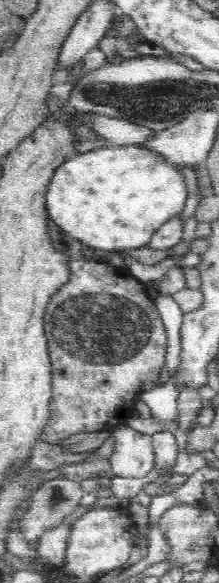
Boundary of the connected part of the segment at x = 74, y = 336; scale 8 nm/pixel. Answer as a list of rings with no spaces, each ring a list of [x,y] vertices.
[[[75,256],[68,261],[69,279],[51,297],[45,313],[44,329],[47,340],[47,348],[51,357],[52,381],[51,381],[51,401],[49,405],[49,419],[44,423],[44,431],[40,433],[42,441],[50,444],[58,444],[62,439],[76,435],[76,433],[90,433],[94,431],[108,430],[113,432],[120,424],[132,418],[136,411],[136,397],[142,392],[140,385],[144,381],[156,381],[160,377],[160,371],[165,366],[165,355],[167,354],[167,332],[161,317],[157,313],[155,301],[150,300],[147,287],[140,280],[130,274],[126,268],[115,267],[109,263],[102,263],[96,259],[82,256]]]

